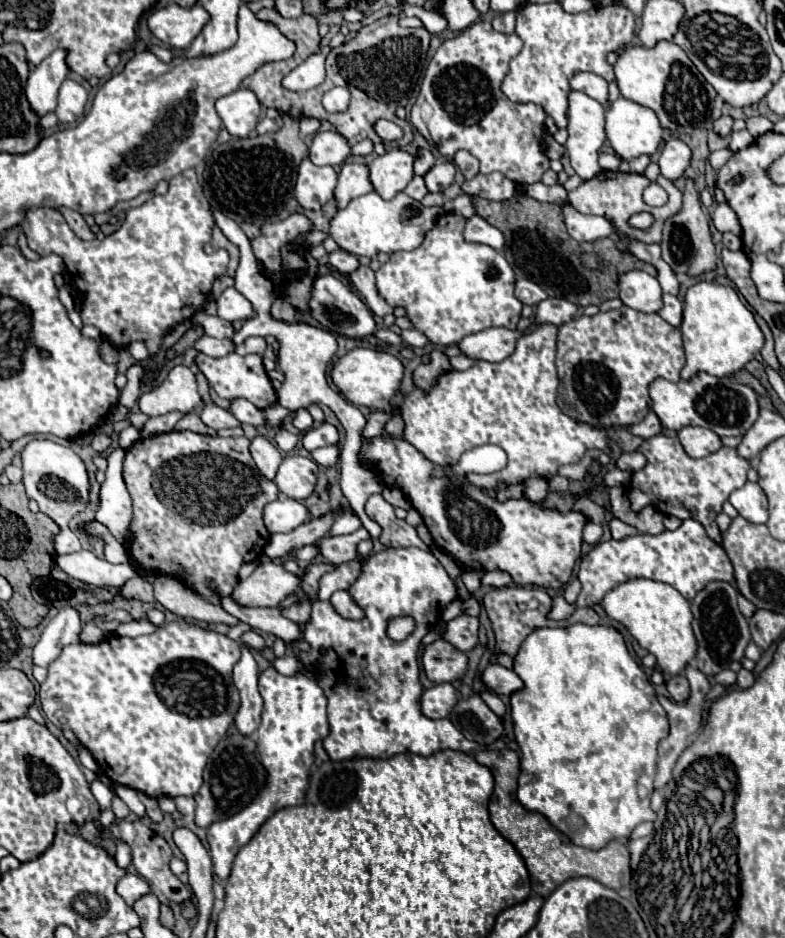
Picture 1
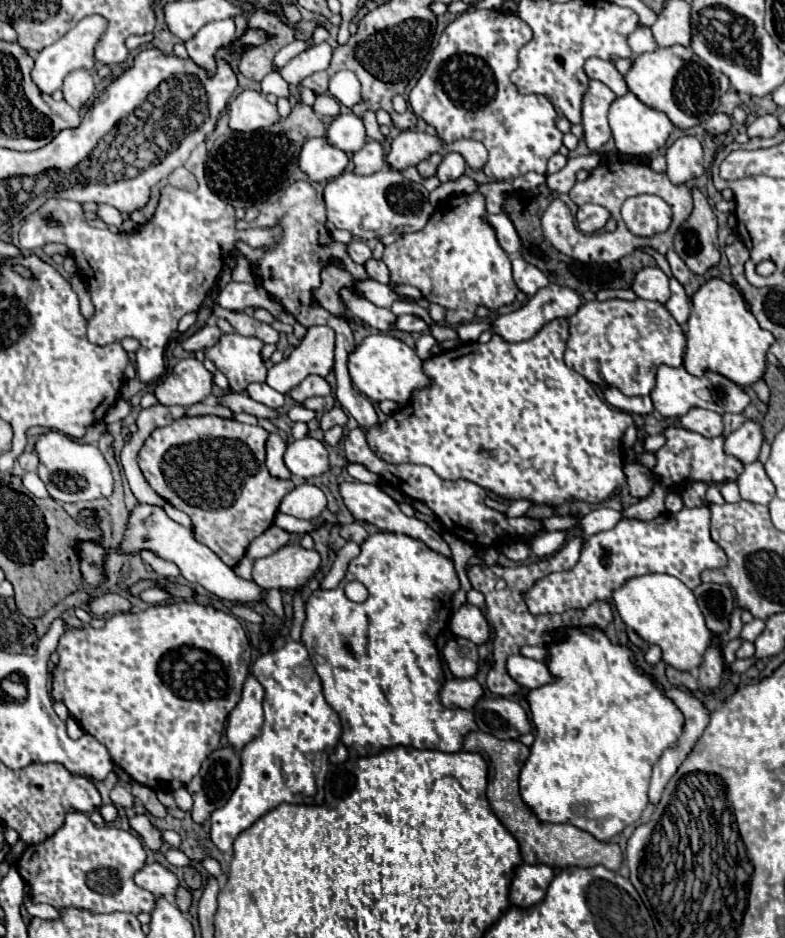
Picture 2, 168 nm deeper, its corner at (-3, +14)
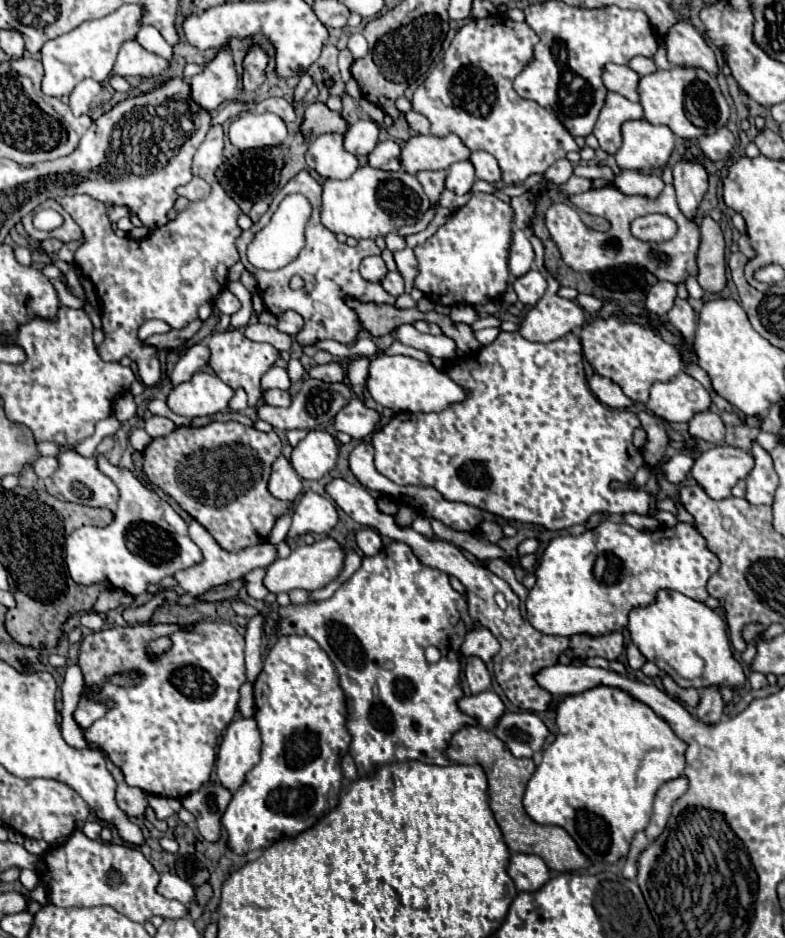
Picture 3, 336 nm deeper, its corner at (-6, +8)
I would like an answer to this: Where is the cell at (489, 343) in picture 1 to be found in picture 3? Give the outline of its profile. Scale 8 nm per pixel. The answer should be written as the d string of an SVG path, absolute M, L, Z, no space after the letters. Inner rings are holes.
M530 236L530 242L532 242L532 246L534 246L534 252L536 252L536 266L538 266L538 270L546 276L546 280L548 280L548 288L546 288L546 294L538 300L538 304L526 314L526 318L520 322L520 328L518 328L518 332L524 336L524 338L528 338L530 342L552 342L552 340L558 340L558 338L562 338L564 334L568 334L568 332L574 332L574 330L578 330L582 324L584 324L584 310L576 304L576 302L572 302L572 300L568 300L568 298L562 298L560 294L558 294L558 290L560 290L560 284L544 270L544 248L542 248L542 242L536 238L536 236Z

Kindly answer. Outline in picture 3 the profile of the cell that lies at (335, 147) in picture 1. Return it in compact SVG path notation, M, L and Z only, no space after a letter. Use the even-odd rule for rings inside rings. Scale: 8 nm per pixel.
M358 120L344 134L344 148L356 156L368 156L378 144L378 126L372 120Z

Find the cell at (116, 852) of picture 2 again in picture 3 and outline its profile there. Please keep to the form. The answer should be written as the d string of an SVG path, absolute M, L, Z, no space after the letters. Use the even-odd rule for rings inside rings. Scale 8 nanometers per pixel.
M76 828L64 844L52 846L42 856L42 862L44 870L40 870L38 876L48 890L48 902L54 906L110 906L134 922L146 922L152 916L188 916L184 904L168 900L156 892L158 872L136 846L90 840L80 828Z

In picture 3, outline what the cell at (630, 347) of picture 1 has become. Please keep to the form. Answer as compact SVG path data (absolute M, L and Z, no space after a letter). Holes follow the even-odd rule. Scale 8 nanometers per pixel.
M612 314L612 318L594 316L580 328L580 340L584 356L594 372L610 378L628 398L642 404L648 402L648 390L654 382L668 382L682 372L682 358L676 346L664 342L656 328L646 328L638 322L624 320L618 314Z

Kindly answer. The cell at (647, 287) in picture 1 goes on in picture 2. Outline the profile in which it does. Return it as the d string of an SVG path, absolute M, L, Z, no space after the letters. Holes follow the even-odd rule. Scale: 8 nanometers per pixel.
M643 268L633 282L633 292L643 300L665 304L671 296L669 278L659 268Z

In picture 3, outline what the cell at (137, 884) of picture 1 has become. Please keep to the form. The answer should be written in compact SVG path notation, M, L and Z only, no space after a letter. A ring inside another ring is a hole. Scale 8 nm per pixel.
M164 872L160 876L156 890L164 898L172 898L172 900L178 900L182 904L190 904L192 898L194 898L194 888L188 882L184 882L182 878L178 878L176 874L170 874L170 872Z

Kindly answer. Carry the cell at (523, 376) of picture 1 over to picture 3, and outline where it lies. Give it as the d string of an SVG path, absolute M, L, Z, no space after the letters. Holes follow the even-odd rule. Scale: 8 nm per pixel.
M500 332L498 338L488 344L482 346L478 352L472 354L462 354L456 356L452 360L446 362L444 372L458 384L464 386L466 390L466 400L456 402L448 408L444 408L442 412L398 412L392 416L392 420L376 430L372 434L372 446L374 446L374 466L380 474L384 474L386 478L390 478L392 482L406 486L406 484L416 484L416 486L434 486L436 490L440 490L444 494L444 498L448 500L456 500L456 502L466 502L472 504L480 510L488 510L492 514L498 514L506 520L516 520L516 522L526 522L526 524L538 524L544 526L548 530L564 530L576 524L584 524L594 512L608 512L608 514L624 514L624 512L636 512L636 514L646 514L648 512L648 502L650 496L638 488L638 490L622 490L616 488L612 490L610 484L622 482L628 484L632 480L632 476L636 474L636 470L642 466L642 454L638 454L638 448L634 448L632 444L632 432L640 426L640 420L634 412L630 410L614 410L604 406L588 388L586 384L586 376L584 376L584 362L582 362L582 346L580 346L580 338L570 332L554 342L548 344L538 344L538 342L528 342L524 340L518 332ZM474 468L480 470L480 474L472 474Z

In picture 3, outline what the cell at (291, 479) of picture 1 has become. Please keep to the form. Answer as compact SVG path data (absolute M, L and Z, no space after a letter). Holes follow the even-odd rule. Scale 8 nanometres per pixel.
M310 430L292 452L292 466L304 480L320 480L336 466L336 440L322 430Z

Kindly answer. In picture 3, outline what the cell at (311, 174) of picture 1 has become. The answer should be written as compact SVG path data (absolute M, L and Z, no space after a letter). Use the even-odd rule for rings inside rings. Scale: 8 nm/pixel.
M340 134L318 136L306 152L306 164L322 178L350 178L358 168L358 158L342 148Z

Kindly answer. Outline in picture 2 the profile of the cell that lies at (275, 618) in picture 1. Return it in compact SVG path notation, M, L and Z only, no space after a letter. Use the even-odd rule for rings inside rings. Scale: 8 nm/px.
M135 504L135 508L129 512L127 518L127 528L123 530L123 540L117 548L121 554L139 554L143 550L153 552L155 556L173 562L175 566L179 566L181 576L189 582L197 582L203 588L207 588L209 592L213 592L215 596L223 598L223 600L231 600L231 602L239 602L239 604L249 604L249 602L259 602L263 600L263 590L249 580L243 580L239 576L235 576L235 572L221 562L221 558L211 552L205 544L197 542L193 532L189 532L187 528L183 528L181 524L177 524L175 520L171 520L163 508L155 506L155 504ZM141 512L151 512L147 518L141 518Z

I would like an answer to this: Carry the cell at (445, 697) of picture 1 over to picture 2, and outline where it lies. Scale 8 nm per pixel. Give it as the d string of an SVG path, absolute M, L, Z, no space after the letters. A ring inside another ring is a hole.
M475 678L449 680L441 688L441 704L447 708L471 710L483 698L483 688Z

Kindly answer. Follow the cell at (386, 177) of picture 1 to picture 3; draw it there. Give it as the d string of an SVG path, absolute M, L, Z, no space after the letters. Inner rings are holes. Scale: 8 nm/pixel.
M456 134L448 136L412 136L400 154L400 164L408 174L418 174L420 170L446 170L450 164L468 160L470 150L462 144Z

